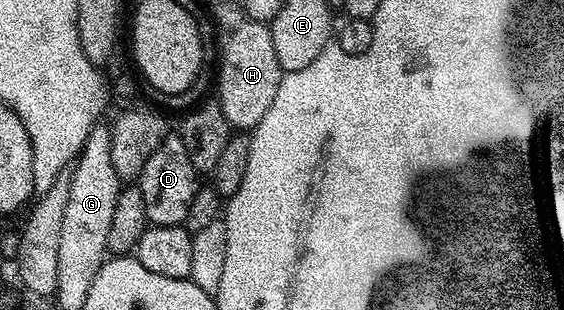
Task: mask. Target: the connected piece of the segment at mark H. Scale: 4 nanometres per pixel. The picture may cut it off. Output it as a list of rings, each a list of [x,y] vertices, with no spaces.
[[[241,22],[229,31],[226,47],[222,50],[222,67],[218,70],[218,95],[216,101],[238,132],[250,132],[260,124],[264,112],[272,104],[282,83],[283,70],[276,60],[276,48],[272,48],[272,36],[265,22]]]

